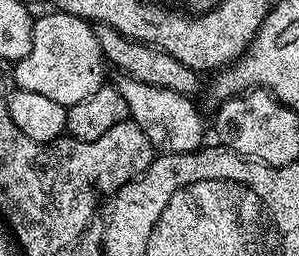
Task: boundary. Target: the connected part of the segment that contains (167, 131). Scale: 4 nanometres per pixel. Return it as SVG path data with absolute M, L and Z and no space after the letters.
M126 76L120 77L117 82L121 96L125 96L125 104L127 105L127 113L129 115L130 121L137 124L137 128L141 128L141 132L145 132L145 136L149 136L149 144L155 149L159 154L184 154L185 152L193 152L194 150L200 149L204 145L205 139L203 139L203 118L199 115L199 110L194 106L192 99L186 94L178 94L167 88L157 88L153 84L145 84L141 80L133 80Z

